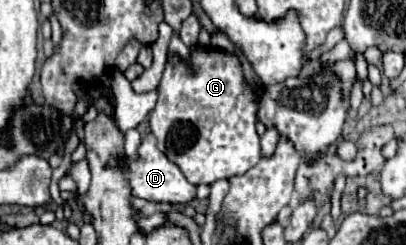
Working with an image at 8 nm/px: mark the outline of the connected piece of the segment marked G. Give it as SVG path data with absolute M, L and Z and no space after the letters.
M194 47L192 49L192 59L190 61L184 61L180 57L168 57L168 63L166 63L166 69L164 69L164 75L162 75L162 81L158 85L158 103L156 103L156 109L150 113L150 129L152 133L156 135L158 139L158 149L172 161L180 167L180 171L184 173L184 177L194 183L194 185L200 185L200 183L214 183L218 179L230 179L232 175L244 175L252 165L256 165L262 157L260 153L260 137L256 133L256 119L258 119L258 101L262 97L262 89L248 89L244 85L244 77L242 77L242 67L240 67L240 61L230 55L230 53L224 53L224 51L206 51L204 47Z

